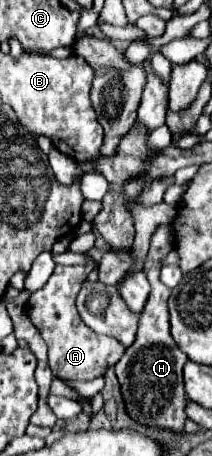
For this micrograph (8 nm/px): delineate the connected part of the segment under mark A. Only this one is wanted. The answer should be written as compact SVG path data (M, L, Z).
M86 254L84 258L86 262L78 266L56 266L50 280L40 290L36 290L26 304L26 314L30 322L40 330L42 338L48 344L48 362L52 374L72 382L94 380L98 374L104 374L110 366L114 366L124 354L124 346L120 346L116 338L100 336L88 326L84 326L76 310L76 294L82 288L86 276L96 268L92 256Z

